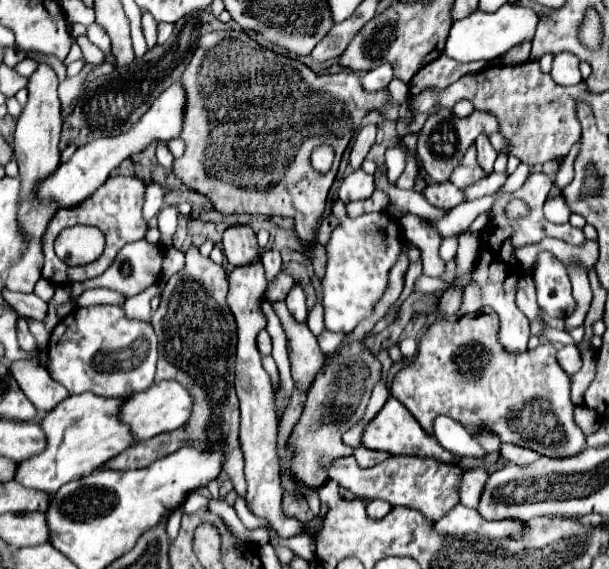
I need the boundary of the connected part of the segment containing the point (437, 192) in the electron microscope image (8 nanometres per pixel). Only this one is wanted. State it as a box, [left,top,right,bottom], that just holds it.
[424,184,466,212]

